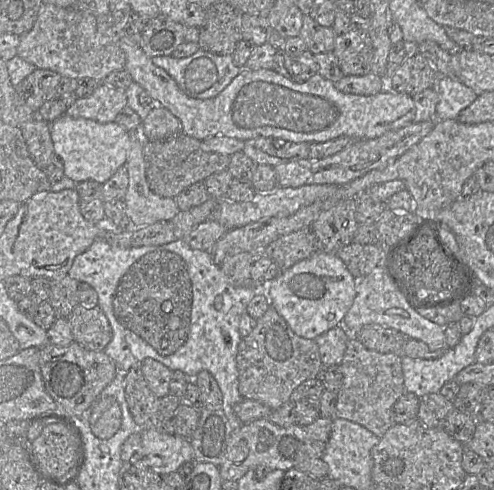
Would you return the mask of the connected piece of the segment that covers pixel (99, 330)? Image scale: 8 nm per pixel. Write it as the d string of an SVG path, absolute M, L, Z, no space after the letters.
M78 304L66 319L71 325L74 341L84 348L103 351L112 339L112 328L99 306Z

